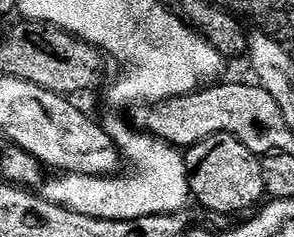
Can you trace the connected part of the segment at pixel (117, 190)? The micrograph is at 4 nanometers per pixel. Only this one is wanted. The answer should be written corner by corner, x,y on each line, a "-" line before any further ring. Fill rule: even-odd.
106,120
104,127
111,135
113,144
121,150
122,158
133,168
130,173
122,172
111,177
88,177
78,173
57,175
54,181
44,182
43,196
51,203
79,211
79,215
112,221
143,219
143,215
163,215
184,210
188,206
185,204
190,204
191,194
182,150
149,133
138,131
128,120
125,121

